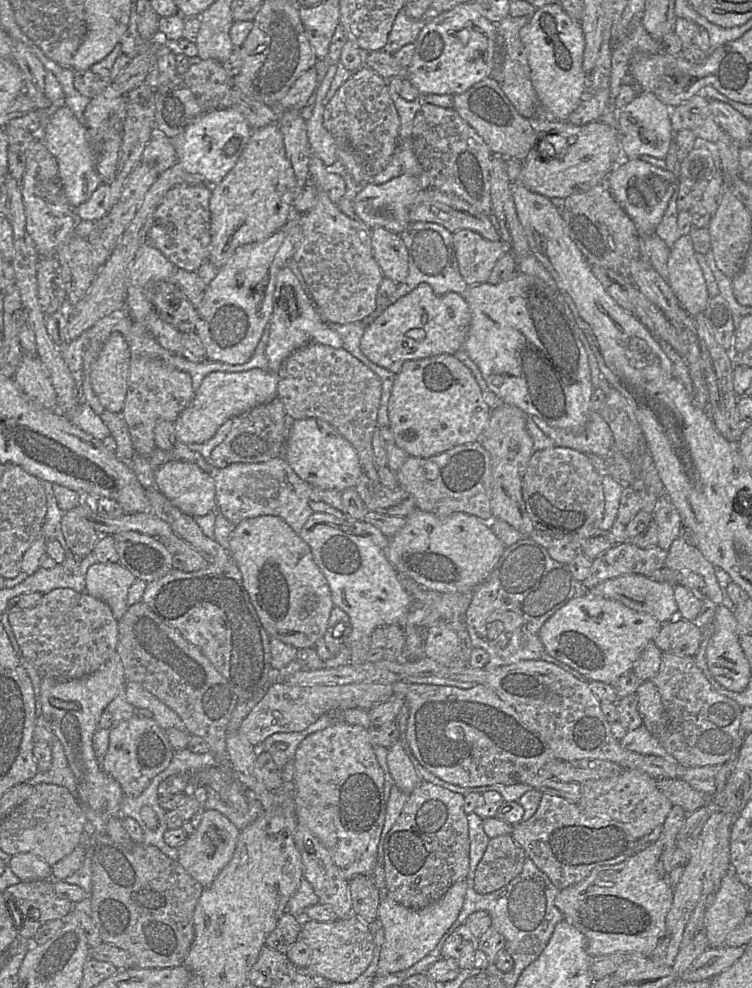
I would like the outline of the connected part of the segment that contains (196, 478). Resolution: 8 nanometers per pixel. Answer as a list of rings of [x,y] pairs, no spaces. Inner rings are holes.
[[[171,460],[154,471],[155,488],[174,506],[193,517],[215,511],[213,477],[196,464]]]

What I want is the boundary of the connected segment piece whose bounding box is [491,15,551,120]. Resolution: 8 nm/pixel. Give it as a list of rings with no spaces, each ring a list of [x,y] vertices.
[[[507,15],[499,23],[495,24],[497,37],[494,51],[494,68],[491,77],[500,84],[510,102],[522,116],[529,120],[546,120],[551,118],[547,116],[539,103],[530,81],[530,70],[519,35],[521,28],[528,23],[529,19],[530,16],[512,17]]]

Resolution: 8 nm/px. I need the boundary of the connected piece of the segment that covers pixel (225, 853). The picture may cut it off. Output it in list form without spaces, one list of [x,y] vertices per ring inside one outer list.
[[[206,810],[197,831],[177,847],[179,864],[204,888],[208,887],[232,859],[240,832],[222,813]]]

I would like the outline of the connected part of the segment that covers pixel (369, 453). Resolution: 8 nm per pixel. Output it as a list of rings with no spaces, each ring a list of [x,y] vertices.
[[[309,343],[295,350],[276,372],[277,393],[290,421],[317,418],[334,427],[355,449],[362,473],[379,485],[378,468],[372,449],[381,399],[381,381],[366,365],[343,348]]]

